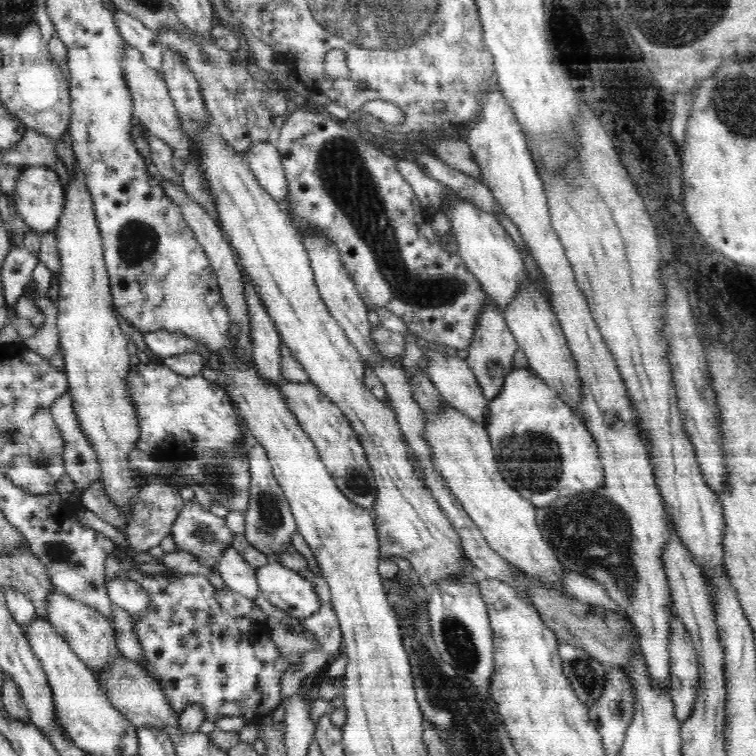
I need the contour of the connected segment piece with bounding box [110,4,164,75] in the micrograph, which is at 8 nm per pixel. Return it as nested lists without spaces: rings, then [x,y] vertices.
[[[112,4],[110,9],[112,9],[112,15],[114,15],[114,23],[116,23],[125,43],[140,50],[143,54],[143,61],[151,69],[159,71],[162,75],[161,67],[164,50],[158,34],[148,29],[137,18],[133,18],[122,9],[118,9],[115,5]]]

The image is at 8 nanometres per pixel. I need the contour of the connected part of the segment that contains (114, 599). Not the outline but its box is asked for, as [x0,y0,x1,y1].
[105,575,150,619]

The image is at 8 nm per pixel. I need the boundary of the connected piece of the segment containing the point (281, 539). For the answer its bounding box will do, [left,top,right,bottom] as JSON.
[243,442,298,562]

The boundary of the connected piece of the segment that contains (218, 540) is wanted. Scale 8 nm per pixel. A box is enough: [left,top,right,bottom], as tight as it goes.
[170,498,234,572]

